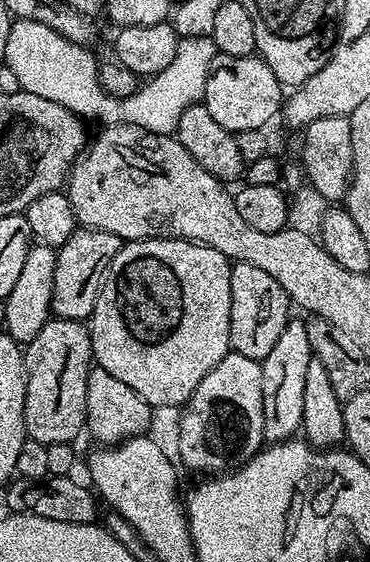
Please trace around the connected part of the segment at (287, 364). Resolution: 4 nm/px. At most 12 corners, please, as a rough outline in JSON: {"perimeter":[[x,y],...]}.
{"perimeter":[[289,319],[261,363],[264,438],[302,428],[304,320]]}

